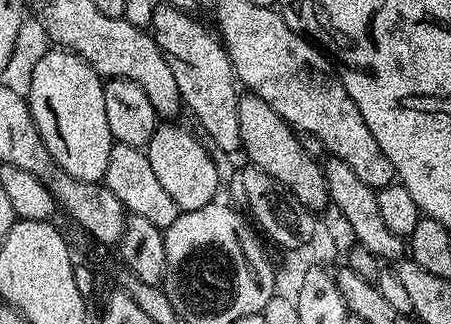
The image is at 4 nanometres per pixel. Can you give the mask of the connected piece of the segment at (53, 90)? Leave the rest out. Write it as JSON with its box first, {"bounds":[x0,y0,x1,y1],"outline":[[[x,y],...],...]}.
{"bounds":[27,49,114,183],"outline":[[[49,49],[33,63],[33,72],[29,75],[27,102],[33,115],[33,124],[37,126],[49,155],[61,170],[66,171],[84,183],[100,183],[107,173],[107,161],[111,158],[114,145],[111,125],[107,125],[107,105],[103,105],[105,83],[90,63],[85,63],[74,51]]]}

